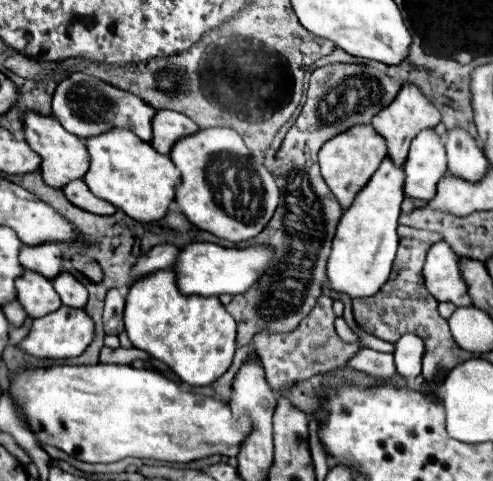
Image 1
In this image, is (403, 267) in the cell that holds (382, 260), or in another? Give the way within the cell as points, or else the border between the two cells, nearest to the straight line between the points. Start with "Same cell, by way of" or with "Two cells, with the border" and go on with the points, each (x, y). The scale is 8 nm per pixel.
Two cells, with the border (351, 300), (370, 299), (372, 296), (377, 295), (381, 291), (382, 286), (389, 280), (399, 244), (397, 233), (399, 225)

